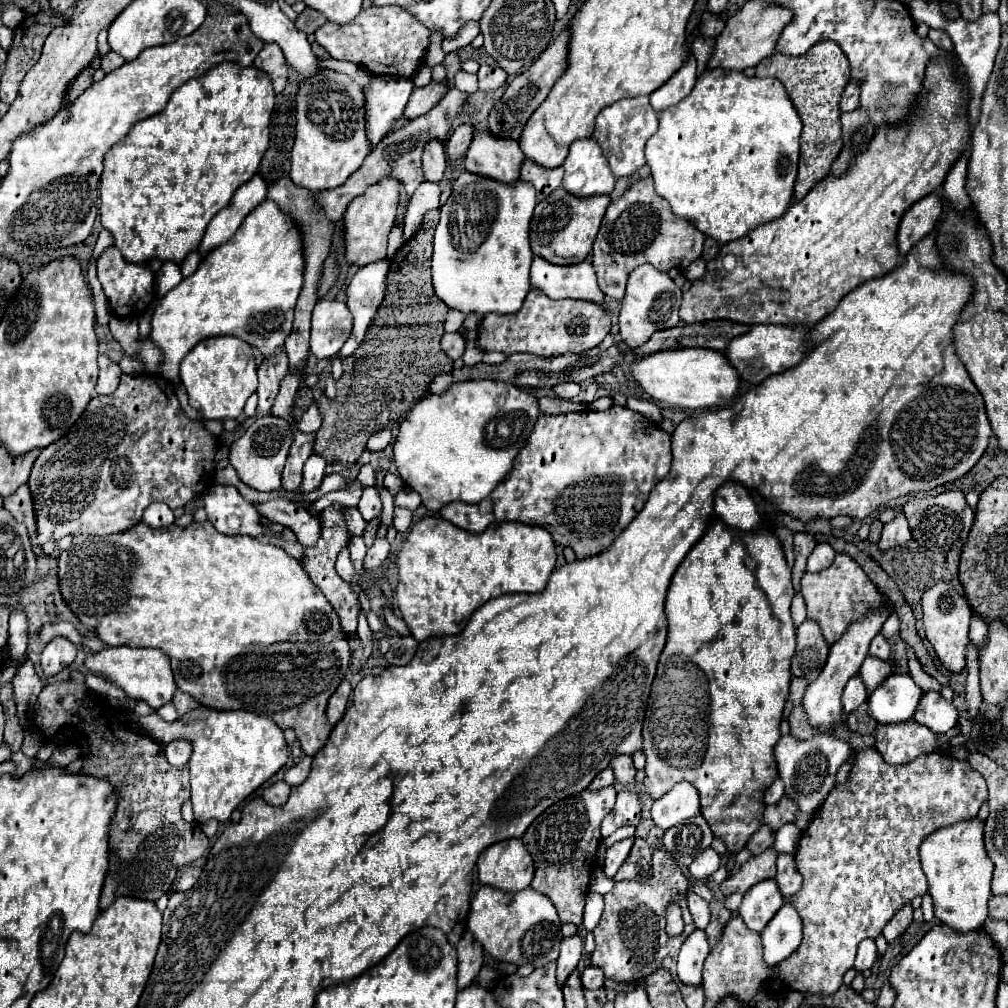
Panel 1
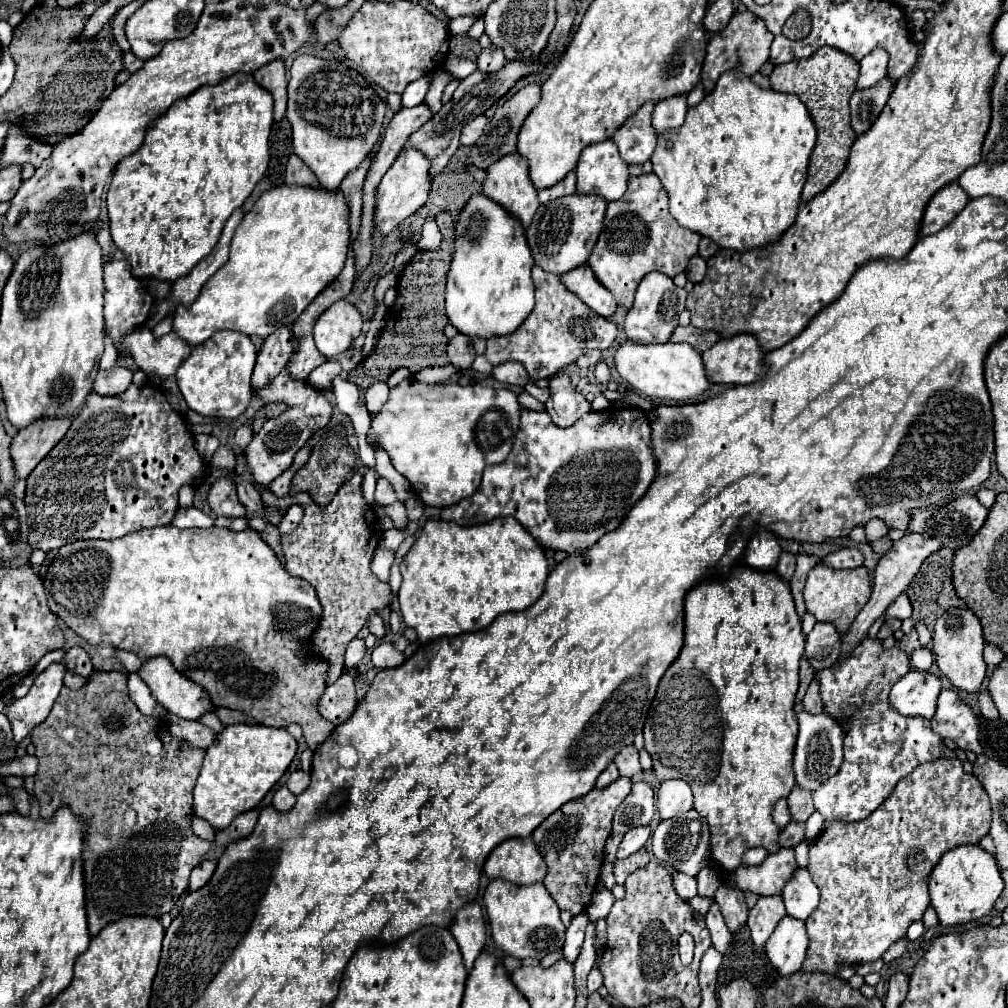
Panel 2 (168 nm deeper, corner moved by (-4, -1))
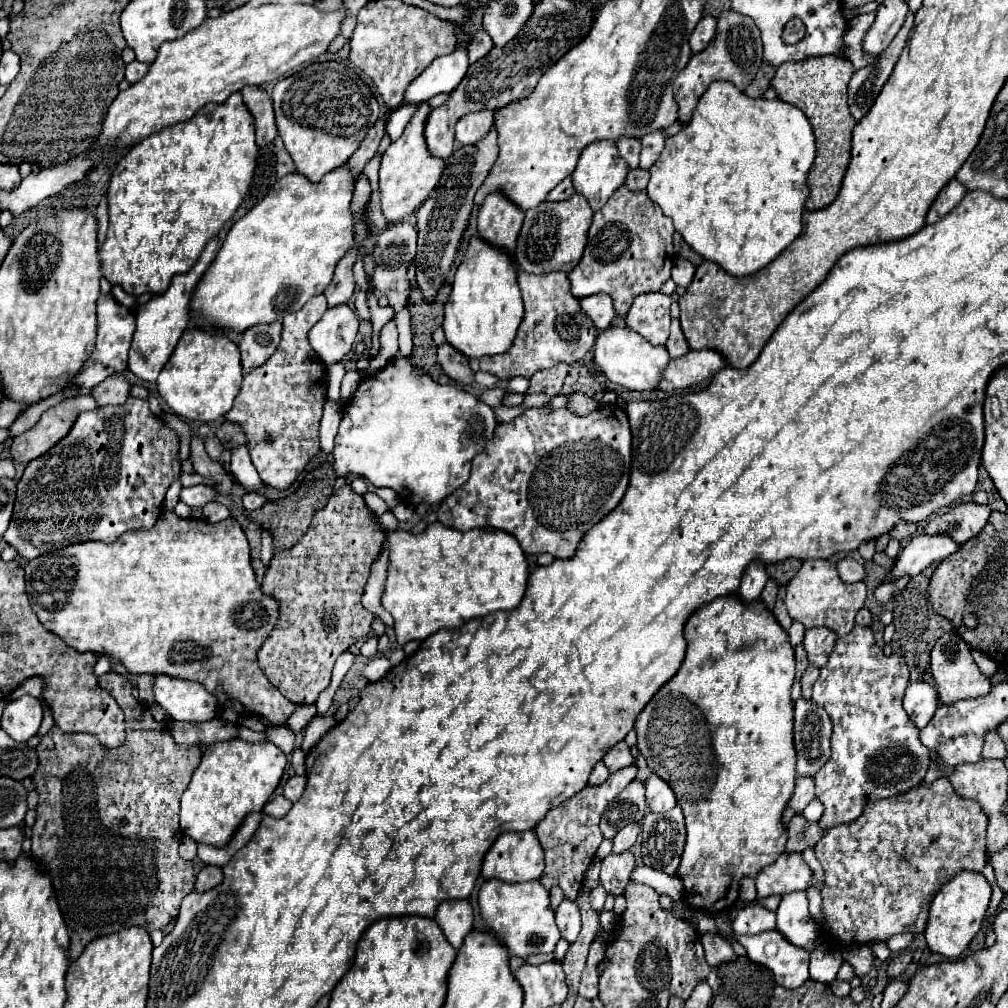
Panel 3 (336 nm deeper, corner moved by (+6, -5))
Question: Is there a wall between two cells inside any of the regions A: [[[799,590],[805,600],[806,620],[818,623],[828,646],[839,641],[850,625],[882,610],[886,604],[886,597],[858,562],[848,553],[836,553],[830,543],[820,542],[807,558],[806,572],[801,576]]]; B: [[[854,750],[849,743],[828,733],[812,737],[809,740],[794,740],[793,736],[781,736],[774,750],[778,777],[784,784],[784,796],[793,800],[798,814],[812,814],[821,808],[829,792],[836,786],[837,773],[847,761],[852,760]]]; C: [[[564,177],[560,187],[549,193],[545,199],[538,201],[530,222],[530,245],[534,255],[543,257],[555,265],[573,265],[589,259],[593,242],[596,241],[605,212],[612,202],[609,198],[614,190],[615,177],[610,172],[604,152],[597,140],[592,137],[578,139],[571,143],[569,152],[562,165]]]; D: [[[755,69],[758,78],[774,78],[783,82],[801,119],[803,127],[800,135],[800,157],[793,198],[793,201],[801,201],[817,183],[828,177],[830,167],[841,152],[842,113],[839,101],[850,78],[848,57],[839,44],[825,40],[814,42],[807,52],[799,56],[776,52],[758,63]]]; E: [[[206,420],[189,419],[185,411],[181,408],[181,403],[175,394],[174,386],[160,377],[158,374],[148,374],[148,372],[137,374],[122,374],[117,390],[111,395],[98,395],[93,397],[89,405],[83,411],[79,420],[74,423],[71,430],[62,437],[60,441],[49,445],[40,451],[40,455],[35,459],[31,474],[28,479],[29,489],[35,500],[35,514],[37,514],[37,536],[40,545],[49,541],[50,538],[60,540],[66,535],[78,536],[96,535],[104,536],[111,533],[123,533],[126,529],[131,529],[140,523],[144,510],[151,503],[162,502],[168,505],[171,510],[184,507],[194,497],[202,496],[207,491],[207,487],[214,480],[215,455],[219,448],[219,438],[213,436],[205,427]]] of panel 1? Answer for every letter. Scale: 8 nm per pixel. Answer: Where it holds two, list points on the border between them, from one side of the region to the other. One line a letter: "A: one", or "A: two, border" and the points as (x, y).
A: two, border (836, 553), (829, 566), (816, 572), (806, 572)
B: one
C: two, border (560, 187), (572, 194), (583, 197), (590, 194), (609, 195)
D: one
E: one

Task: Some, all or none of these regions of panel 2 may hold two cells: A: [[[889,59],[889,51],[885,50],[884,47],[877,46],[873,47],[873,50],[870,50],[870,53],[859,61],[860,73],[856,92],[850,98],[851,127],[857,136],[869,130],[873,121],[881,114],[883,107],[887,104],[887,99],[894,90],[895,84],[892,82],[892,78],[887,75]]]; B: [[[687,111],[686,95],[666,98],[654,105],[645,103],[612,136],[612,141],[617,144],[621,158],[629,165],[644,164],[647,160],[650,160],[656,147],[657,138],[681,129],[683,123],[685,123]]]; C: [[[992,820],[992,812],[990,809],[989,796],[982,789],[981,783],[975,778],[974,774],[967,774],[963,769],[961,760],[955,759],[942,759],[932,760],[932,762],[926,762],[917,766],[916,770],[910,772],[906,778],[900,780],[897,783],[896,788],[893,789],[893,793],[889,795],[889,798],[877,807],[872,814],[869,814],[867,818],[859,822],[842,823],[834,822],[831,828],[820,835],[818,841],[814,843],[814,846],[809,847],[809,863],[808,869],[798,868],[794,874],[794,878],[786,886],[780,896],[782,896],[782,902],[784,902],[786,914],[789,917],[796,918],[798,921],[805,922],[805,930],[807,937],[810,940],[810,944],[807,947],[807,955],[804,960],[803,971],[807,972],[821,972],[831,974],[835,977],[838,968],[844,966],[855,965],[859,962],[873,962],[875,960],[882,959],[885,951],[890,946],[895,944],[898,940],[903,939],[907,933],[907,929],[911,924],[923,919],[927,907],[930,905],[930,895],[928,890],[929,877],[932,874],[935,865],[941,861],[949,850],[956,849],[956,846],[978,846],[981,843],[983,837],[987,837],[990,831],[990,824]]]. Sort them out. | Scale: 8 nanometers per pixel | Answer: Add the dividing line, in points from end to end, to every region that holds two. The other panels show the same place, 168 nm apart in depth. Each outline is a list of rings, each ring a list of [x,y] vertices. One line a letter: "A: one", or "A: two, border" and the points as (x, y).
A: two, border (886, 75), (872, 85), (856, 89)
B: two, border (654, 105), (650, 124), (657, 137)
C: two, border (808, 869), (811, 879), (819, 891), (819, 901), (816, 907), (803, 920)

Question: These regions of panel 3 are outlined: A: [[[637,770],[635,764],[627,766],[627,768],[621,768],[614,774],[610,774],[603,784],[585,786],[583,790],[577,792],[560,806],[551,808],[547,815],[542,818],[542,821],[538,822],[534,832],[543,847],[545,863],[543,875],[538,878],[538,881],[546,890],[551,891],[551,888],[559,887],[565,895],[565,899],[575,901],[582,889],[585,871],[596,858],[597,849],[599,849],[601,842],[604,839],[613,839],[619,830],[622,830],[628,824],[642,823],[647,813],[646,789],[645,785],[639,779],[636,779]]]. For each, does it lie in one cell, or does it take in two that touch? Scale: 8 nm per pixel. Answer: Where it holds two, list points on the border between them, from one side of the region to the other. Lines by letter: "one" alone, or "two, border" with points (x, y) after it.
A: two, border (635, 779), (602, 812), (599, 828), (604, 838)

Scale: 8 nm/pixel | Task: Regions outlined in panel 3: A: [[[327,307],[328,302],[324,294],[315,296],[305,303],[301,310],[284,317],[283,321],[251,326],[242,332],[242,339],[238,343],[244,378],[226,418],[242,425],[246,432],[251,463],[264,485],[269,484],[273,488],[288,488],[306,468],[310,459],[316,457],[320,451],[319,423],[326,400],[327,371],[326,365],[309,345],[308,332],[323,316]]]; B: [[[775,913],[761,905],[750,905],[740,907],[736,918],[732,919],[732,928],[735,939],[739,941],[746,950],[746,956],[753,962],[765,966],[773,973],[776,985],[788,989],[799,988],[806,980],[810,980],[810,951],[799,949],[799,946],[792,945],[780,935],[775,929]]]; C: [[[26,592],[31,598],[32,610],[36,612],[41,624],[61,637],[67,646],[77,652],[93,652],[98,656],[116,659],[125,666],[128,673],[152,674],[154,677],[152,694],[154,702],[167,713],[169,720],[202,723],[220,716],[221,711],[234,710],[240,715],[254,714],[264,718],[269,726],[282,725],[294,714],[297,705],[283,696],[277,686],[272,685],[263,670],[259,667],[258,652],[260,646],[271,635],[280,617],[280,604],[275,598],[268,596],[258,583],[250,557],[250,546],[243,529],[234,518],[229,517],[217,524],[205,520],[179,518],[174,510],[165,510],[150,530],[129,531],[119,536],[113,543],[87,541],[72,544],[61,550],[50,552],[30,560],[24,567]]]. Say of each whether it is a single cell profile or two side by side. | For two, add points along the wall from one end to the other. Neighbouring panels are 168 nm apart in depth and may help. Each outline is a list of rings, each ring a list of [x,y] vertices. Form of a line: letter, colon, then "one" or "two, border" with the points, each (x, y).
A: two, border (282, 321), (278, 346), (258, 368), (244, 373)
B: two, border (776, 929), (753, 935), (746, 936), (740, 934), (735, 936)
C: two, border (154, 677), (163, 673), (198, 681), (214, 696), (221, 710)

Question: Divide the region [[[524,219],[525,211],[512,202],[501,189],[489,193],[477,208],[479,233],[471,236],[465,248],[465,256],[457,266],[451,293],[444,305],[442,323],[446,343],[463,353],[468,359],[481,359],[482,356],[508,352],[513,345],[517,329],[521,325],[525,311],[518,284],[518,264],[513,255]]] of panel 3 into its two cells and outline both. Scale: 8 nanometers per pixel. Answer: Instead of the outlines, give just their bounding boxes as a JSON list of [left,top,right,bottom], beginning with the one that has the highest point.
[[477,189,525,256],[442,234,525,359]]

